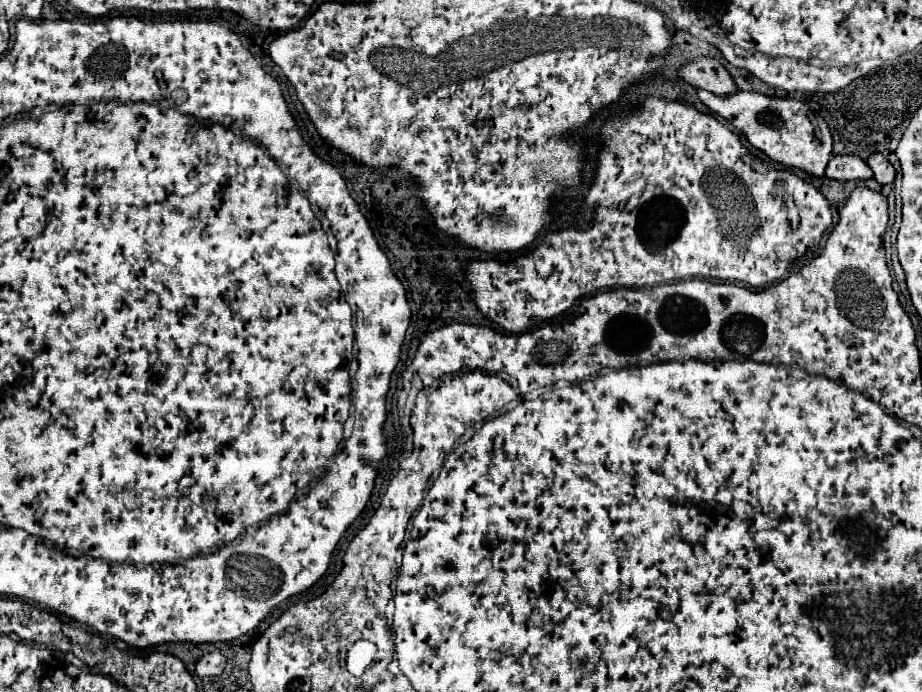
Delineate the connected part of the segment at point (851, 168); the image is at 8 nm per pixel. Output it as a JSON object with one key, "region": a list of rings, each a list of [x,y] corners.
{"region":[[[837,154],[827,166],[827,176],[835,180],[867,180],[873,178],[873,170],[859,156]]]}

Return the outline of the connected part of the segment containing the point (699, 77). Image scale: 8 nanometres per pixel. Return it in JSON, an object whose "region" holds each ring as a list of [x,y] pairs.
{"region":[[[701,56],[701,58],[689,60],[679,68],[677,74],[687,84],[709,90],[713,94],[731,94],[737,90],[731,74],[717,58]]]}

